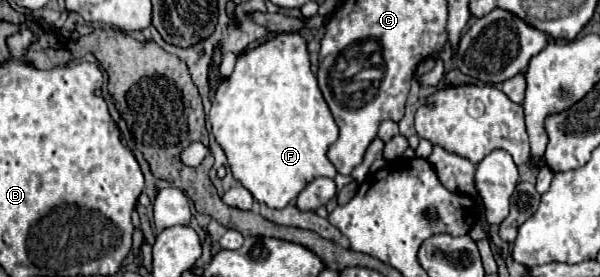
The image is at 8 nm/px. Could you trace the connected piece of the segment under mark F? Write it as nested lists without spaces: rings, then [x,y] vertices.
[[[283,32],[255,50],[239,54],[233,74],[225,78],[215,92],[209,120],[215,140],[229,160],[233,178],[239,180],[257,202],[269,208],[285,208],[311,180],[335,176],[335,166],[327,158],[327,148],[337,140],[339,128],[317,86],[317,76],[311,72],[307,40],[301,34]]]

